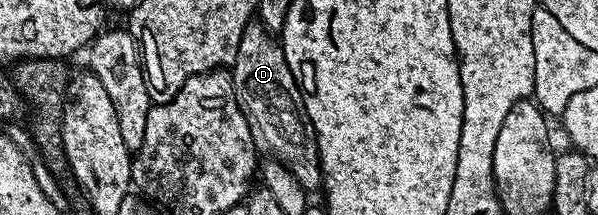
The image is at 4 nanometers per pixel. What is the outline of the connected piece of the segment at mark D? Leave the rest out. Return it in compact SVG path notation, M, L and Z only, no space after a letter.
M253 20L239 40L239 52L231 67L233 91L239 108L253 133L253 141L262 151L278 158L293 173L306 192L320 191L323 186L321 157L317 133L305 111L303 95L287 64L280 41Z

